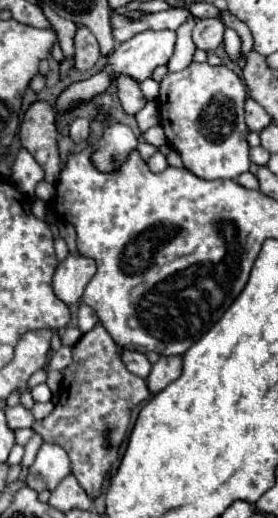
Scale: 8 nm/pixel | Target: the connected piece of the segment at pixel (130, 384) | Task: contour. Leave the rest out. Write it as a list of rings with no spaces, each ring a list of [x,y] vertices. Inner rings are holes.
[[[101,323],[85,333],[73,347],[73,363],[67,371],[67,385],[61,391],[59,403],[49,417],[33,425],[33,431],[39,433],[43,441],[57,443],[67,451],[79,485],[87,491],[87,495],[97,497],[105,475],[117,461],[119,447],[129,429],[131,409],[149,397],[149,389],[145,379],[125,369],[119,359],[117,343]],[[73,367],[77,373],[71,373]]]

